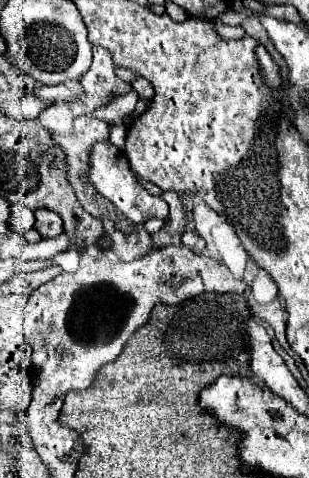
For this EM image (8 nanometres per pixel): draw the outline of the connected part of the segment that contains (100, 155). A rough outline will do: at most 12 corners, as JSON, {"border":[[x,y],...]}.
{"border":[[108,141],[88,153],[88,179],[128,221],[168,219],[162,197]]}

